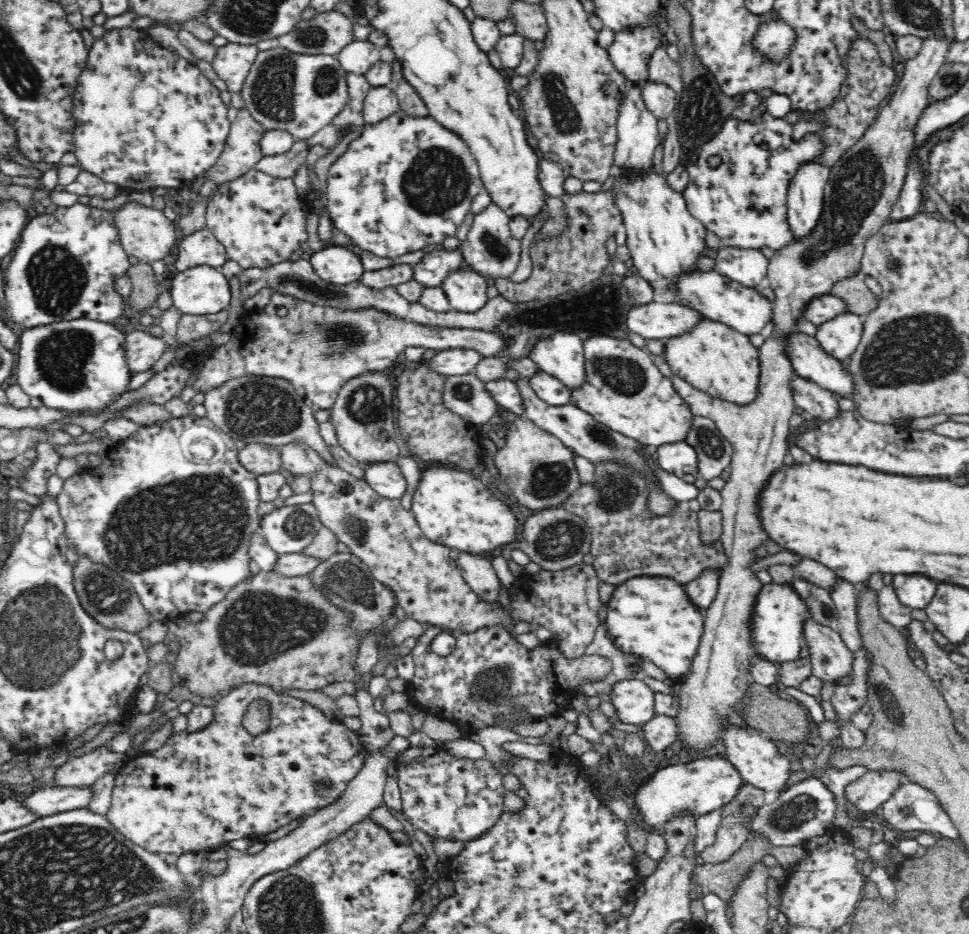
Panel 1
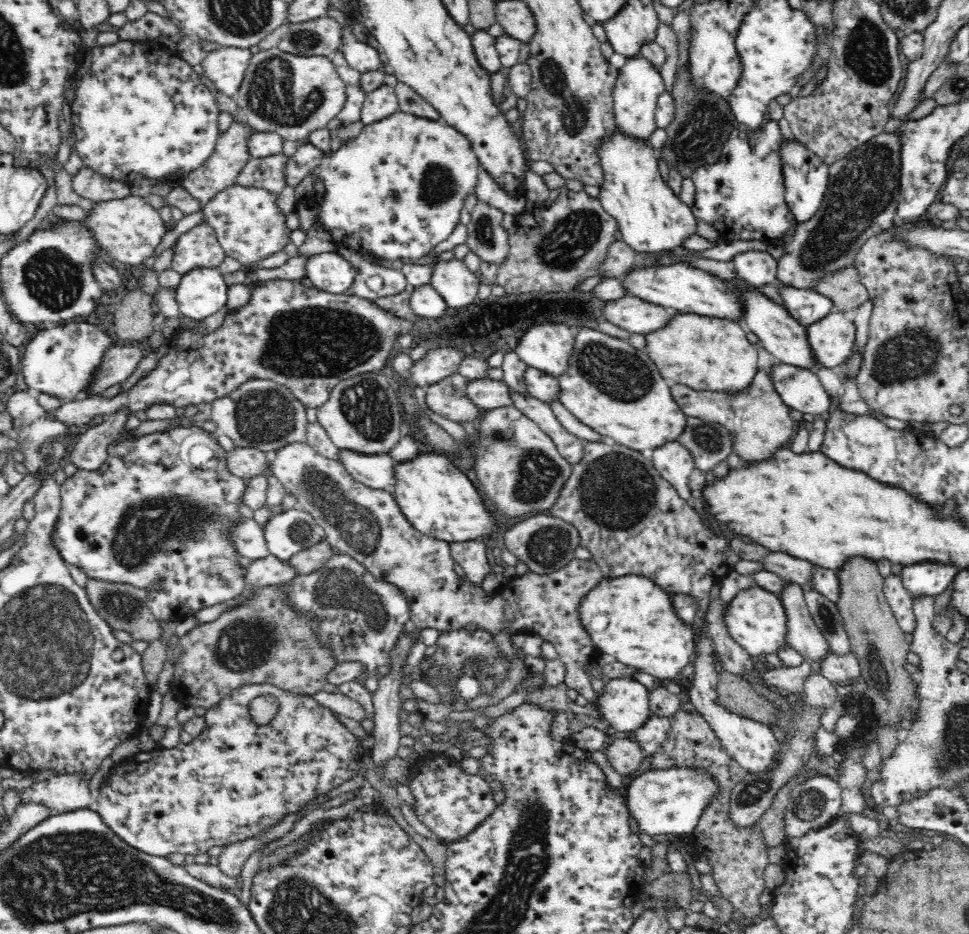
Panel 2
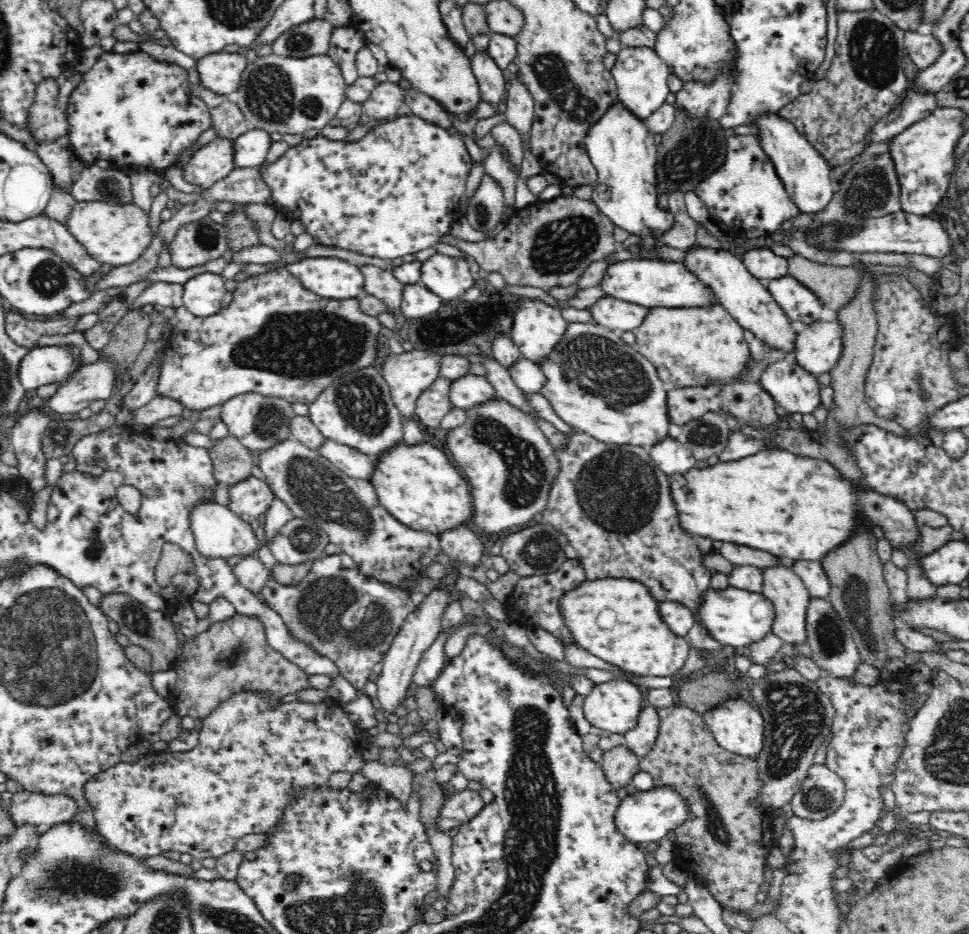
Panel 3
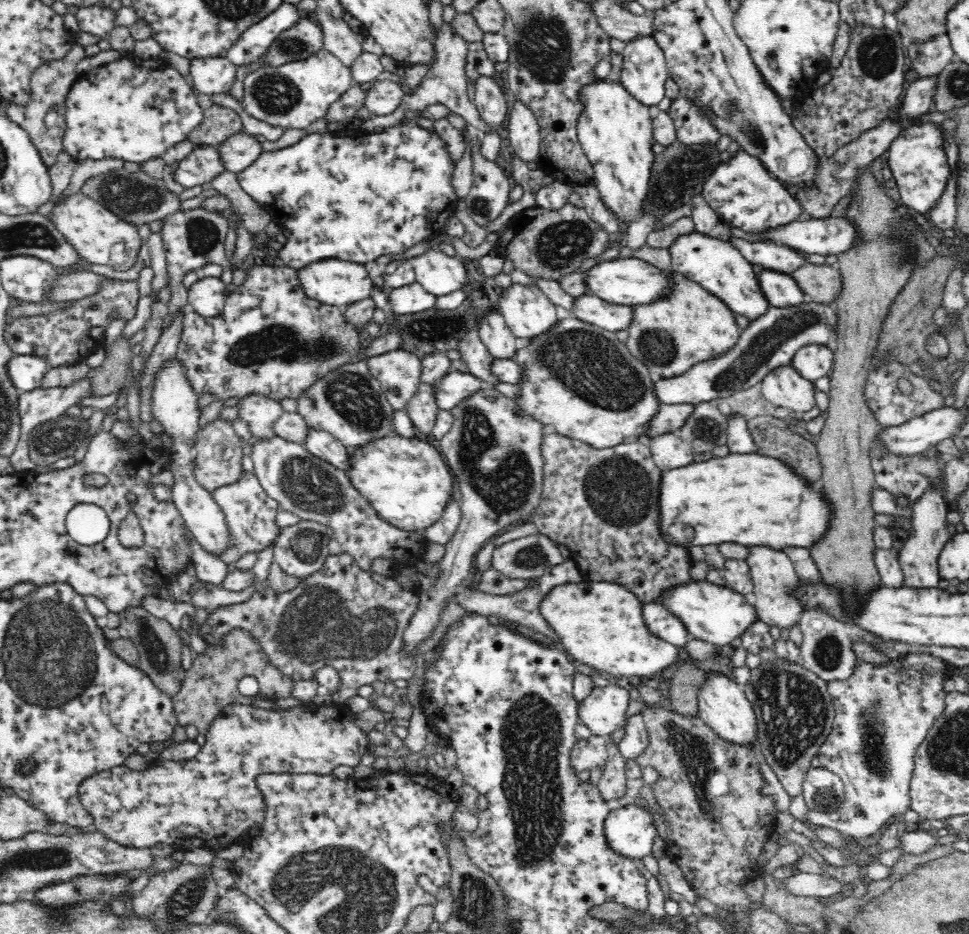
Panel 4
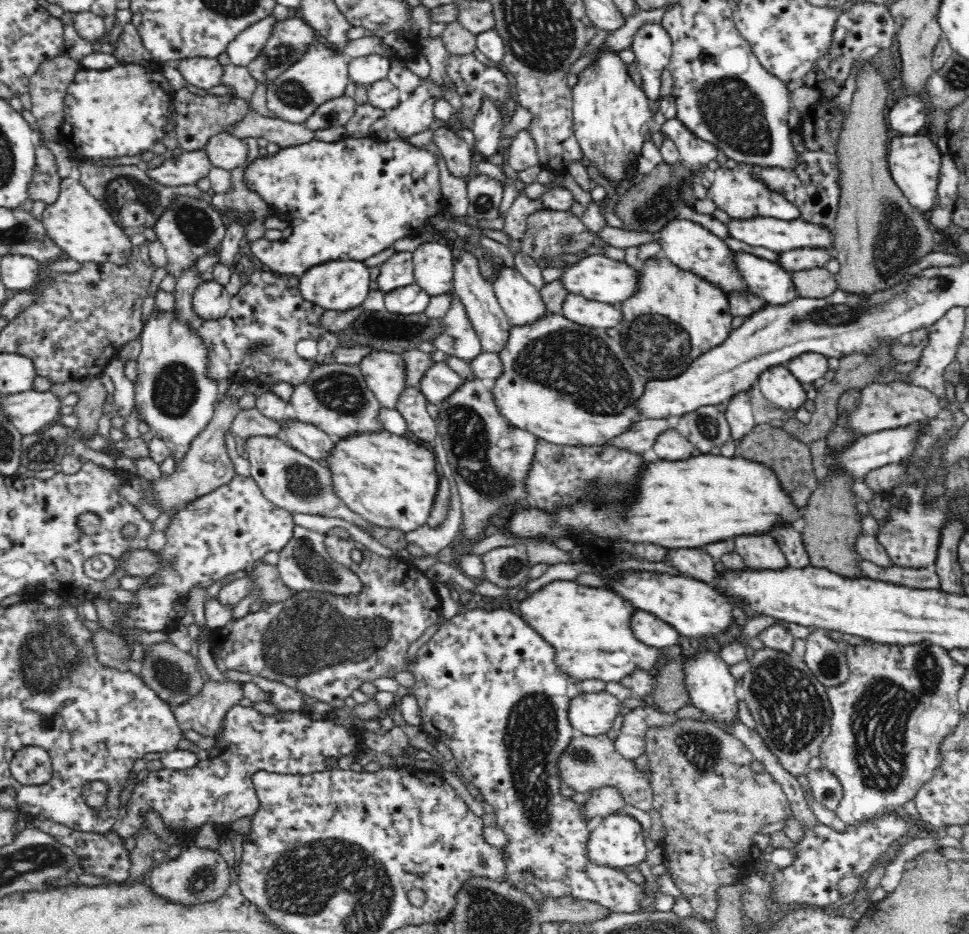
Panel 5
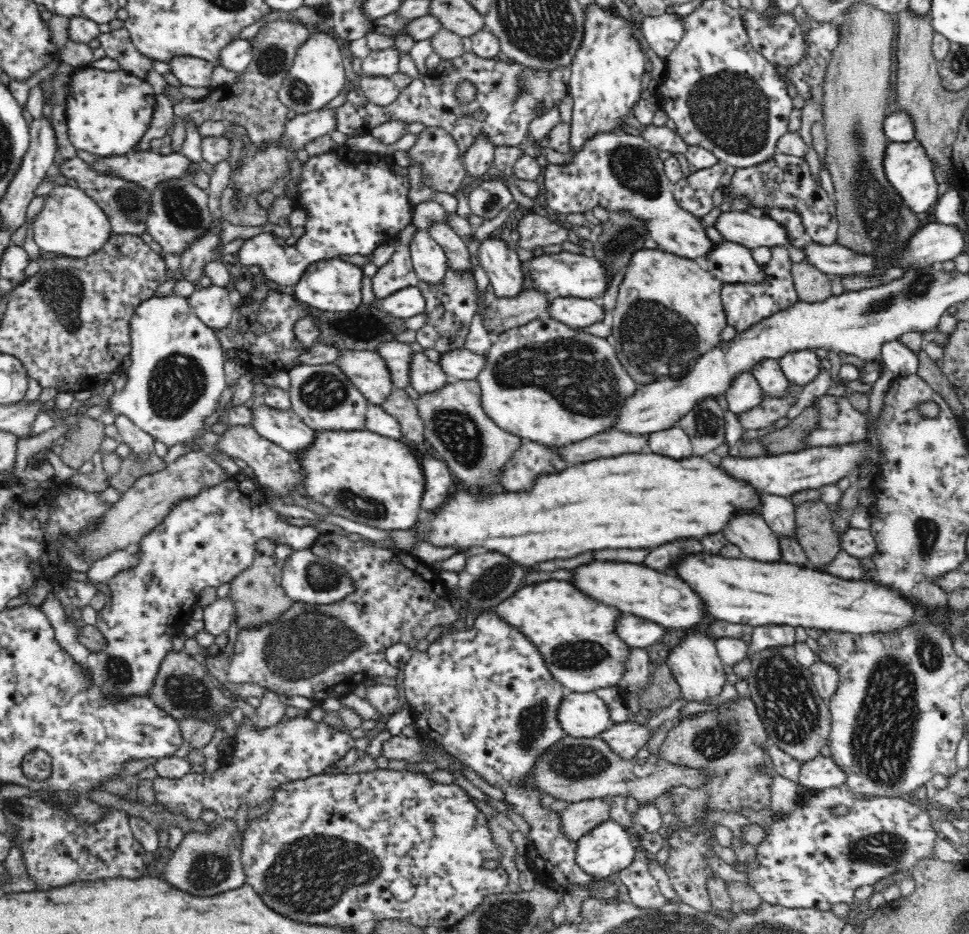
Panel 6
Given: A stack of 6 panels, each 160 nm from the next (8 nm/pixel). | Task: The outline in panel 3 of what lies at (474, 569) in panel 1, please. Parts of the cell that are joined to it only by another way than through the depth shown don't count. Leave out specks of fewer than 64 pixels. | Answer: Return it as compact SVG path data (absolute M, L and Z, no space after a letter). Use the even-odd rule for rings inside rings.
M462 526L462 528L440 534L439 537L442 550L448 554L452 562L473 567L480 560L486 561L484 542L480 535L474 532L474 528Z

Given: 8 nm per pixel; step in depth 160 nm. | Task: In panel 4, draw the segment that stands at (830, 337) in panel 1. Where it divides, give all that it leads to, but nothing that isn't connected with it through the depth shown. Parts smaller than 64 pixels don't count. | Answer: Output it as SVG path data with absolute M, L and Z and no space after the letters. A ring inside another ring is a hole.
M822 343L805 344L796 351L791 365L806 379L814 382L828 376L833 369L834 351Z

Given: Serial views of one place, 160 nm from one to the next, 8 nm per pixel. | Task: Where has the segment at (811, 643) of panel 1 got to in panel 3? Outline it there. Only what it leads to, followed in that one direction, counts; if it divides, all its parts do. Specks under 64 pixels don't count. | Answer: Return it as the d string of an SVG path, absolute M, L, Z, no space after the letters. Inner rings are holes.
M774 566L774 568L762 570L762 573L764 573L764 588L761 593L774 603L774 609L776 609L776 618L771 632L782 639L784 644L794 644L794 647L806 644L808 640L806 614L811 601L809 590L792 568Z

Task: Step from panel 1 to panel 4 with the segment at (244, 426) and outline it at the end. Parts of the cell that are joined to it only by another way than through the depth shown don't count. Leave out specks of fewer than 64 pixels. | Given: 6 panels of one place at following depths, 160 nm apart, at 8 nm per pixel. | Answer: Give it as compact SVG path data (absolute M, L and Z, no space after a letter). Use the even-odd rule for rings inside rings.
M260 394L242 397L238 402L238 418L248 426L252 443L275 437L274 422L283 412L280 401Z

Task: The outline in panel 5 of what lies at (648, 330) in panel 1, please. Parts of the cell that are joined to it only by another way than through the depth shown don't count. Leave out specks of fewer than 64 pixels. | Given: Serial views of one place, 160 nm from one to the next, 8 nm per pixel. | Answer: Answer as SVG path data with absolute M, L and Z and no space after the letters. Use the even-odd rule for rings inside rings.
M570 293L563 305L563 315L580 325L598 329L614 328L622 324L622 309L612 304L590 300Z

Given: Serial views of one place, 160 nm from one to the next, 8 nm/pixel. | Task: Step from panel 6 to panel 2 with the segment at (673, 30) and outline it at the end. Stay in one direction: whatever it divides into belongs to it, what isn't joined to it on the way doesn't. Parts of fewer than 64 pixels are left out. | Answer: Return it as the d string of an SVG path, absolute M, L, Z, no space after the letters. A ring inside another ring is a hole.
M641 56L626 59L613 88L613 113L617 130L628 138L649 142L650 136L658 128L655 119L656 101L663 90L664 81L650 62Z

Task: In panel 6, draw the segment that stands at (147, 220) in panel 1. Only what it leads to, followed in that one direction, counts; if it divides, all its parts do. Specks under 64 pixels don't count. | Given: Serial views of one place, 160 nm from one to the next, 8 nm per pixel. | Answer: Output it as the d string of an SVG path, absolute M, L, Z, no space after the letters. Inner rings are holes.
M54 184L46 205L33 221L33 238L39 248L64 257L88 258L98 254L114 234L105 210L80 187L74 188L68 184Z

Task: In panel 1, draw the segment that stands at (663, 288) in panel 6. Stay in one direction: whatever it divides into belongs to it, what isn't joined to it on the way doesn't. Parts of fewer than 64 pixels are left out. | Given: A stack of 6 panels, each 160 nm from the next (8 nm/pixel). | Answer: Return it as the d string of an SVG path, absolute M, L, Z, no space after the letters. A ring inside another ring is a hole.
M710 320L700 322L692 332L664 340L664 356L672 372L712 398L746 406L758 398L761 370L758 347L730 326Z

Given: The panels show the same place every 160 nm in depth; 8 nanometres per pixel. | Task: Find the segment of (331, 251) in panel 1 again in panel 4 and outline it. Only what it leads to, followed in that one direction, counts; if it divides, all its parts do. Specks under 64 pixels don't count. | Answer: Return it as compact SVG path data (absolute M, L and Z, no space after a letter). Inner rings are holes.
M325 258L310 262L297 270L301 288L308 298L318 300L326 305L347 307L354 302L370 298L373 290L372 281L365 265L345 261L339 258Z

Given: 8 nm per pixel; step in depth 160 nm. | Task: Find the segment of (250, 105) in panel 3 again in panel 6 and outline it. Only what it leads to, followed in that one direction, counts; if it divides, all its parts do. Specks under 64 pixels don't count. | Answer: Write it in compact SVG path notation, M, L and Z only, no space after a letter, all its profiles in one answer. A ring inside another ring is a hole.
M312 33L308 40L298 48L292 68L283 78L277 97L288 110L306 114L324 108L330 100L344 90L346 84L344 55L335 36L326 33Z

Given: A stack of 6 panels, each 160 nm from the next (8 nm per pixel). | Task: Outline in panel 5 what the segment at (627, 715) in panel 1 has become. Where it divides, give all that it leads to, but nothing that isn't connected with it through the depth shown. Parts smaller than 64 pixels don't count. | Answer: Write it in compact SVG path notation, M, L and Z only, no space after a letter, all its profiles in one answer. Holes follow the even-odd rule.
M610 692L579 693L569 709L570 723L577 734L598 736L612 730L620 714L620 700Z

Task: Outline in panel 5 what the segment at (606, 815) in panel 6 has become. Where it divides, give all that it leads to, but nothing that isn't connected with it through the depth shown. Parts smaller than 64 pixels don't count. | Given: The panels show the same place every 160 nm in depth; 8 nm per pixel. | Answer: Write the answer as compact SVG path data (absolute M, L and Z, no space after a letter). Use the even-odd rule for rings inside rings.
M606 785L592 790L592 796L584 804L584 815L592 823L606 815L623 810L626 802L618 787Z

